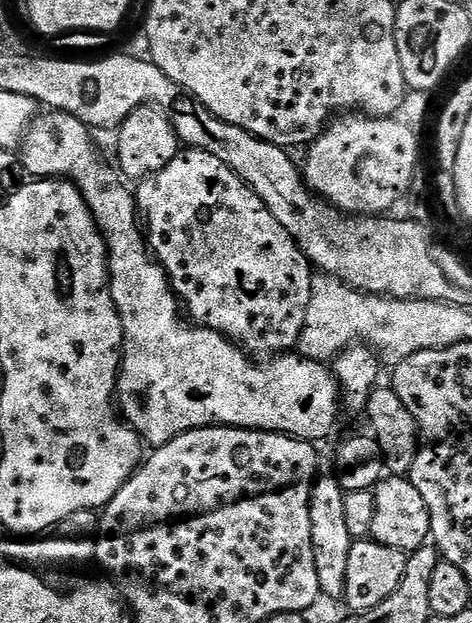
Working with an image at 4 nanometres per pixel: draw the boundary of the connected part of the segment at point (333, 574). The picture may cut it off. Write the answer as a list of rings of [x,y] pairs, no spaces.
[[[321,474],[312,485],[310,493],[310,537],[314,545],[314,569],[318,569],[318,585],[325,596],[337,601],[343,600],[346,589],[346,564],[354,542],[349,527],[346,526],[346,493],[340,488],[335,474]]]

